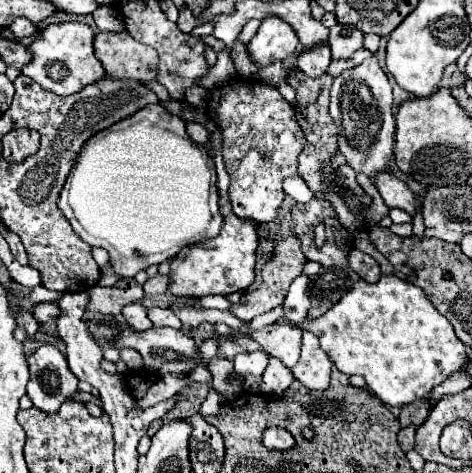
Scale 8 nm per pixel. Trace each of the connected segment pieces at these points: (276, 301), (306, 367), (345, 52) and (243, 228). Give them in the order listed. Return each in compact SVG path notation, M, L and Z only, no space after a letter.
M289 235L287 239L279 241L277 247L275 247L273 259L267 261L265 267L263 267L263 271L261 271L261 277L263 277L261 287L259 287L257 291L247 291L247 293L243 293L241 301L239 301L237 305L229 307L229 311L231 311L235 317L239 317L241 321L251 321L251 319L255 319L257 315L267 313L267 311L271 311L273 307L281 305L283 299L285 299L285 295L287 295L287 291L289 291L291 281L293 281L297 275L301 275L301 269L303 269L305 261L307 261L307 259L305 259L305 255L303 255L303 251L301 251L301 243L299 243L299 239L297 239L295 235Z
M303 330L301 357L299 363L291 369L293 377L311 391L325 391L329 389L331 367L333 363L321 349L318 338L313 333Z
M335 25L331 27L329 47L333 59L345 59L363 47L363 33L351 25Z
M221 203L221 215L225 219L223 227L221 227L221 235L217 235L217 239L205 239L205 243L197 243L197 245L205 245L205 247L185 247L185 251L181 251L181 255L177 255L177 259L171 261L171 281L169 281L169 291L175 297L193 297L199 299L203 295L231 295L235 291L245 291L253 279L255 279L255 251L257 251L257 223L251 219L241 219L233 213L231 203Z

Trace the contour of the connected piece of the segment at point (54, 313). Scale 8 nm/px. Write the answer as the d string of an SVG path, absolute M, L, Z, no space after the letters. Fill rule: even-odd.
M39 303L39 305L35 305L35 313L33 315L35 315L37 321L45 323L49 319L57 319L59 313L61 313L59 305L55 305L55 303Z

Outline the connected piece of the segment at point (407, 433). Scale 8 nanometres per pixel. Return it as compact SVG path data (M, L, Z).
M407 427L399 431L399 445L403 449L403 453L409 453L415 445L415 427Z

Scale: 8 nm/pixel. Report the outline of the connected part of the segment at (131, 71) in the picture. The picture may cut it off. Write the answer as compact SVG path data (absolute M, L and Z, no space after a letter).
M127 31L99 33L95 37L95 55L105 73L113 79L137 79L141 83L157 75L157 51L135 41Z

